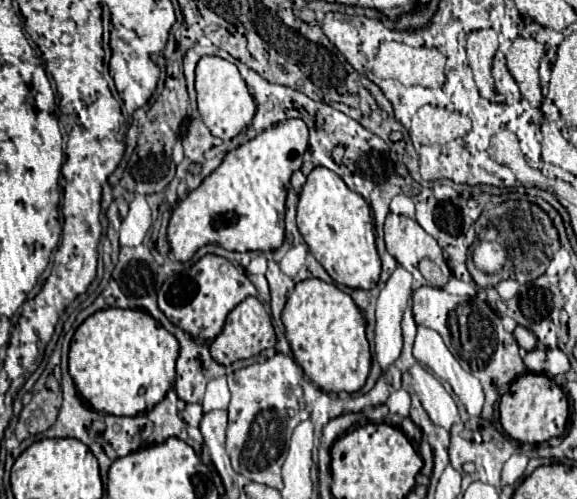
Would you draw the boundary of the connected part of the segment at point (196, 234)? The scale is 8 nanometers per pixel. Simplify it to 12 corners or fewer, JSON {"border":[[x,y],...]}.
{"border":[[307,124],[231,150],[171,212],[187,262],[205,244],[277,250]]}

